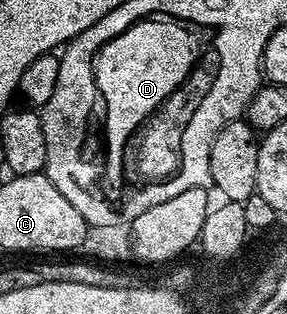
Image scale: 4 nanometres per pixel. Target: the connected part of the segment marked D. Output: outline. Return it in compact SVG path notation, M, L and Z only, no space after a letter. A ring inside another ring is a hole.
M147 16L147 24L141 26L141 24L135 24L135 20L131 20L131 32L125 32L123 36L115 32L113 44L107 44L107 46L99 44L99 52L95 48L92 49L91 56L88 56L88 67L92 79L91 92L97 92L105 100L105 108L109 108L109 150L78 150L77 155L82 163L90 165L92 171L95 171L96 196L104 203L108 203L111 209L120 211L126 203L134 199L134 196L144 195L151 188L156 188L151 182L151 176L137 170L137 164L129 160L137 138L123 148L125 136L145 116L147 110L163 110L171 102L171 98L191 82L191 78L197 72L207 72L207 70L199 70L199 66L207 60L207 56L220 52L219 36L222 36L222 30L222 25L213 24L211 21L189 18L189 24L179 24L175 28L167 24L157 24L155 16Z

